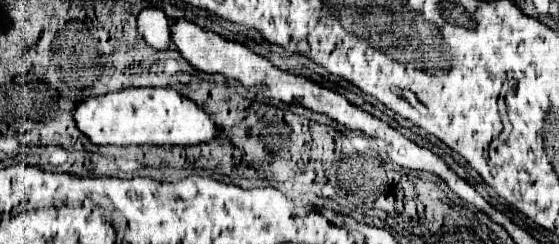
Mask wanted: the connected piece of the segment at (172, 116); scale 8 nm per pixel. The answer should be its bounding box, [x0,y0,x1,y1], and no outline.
[72,88,218,144]

